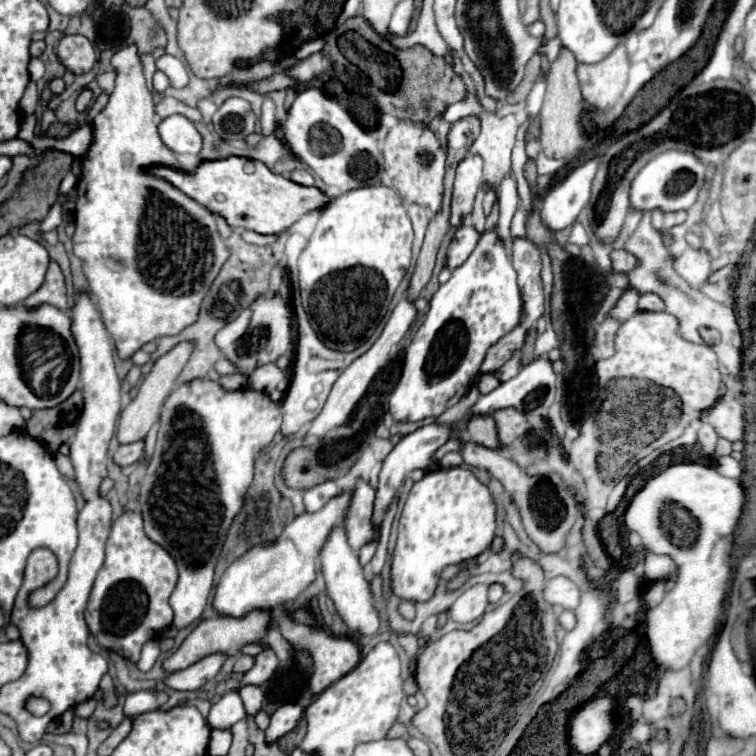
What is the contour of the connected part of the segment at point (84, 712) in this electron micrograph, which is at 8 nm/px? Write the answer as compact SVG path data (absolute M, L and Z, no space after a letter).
M88 699L88 701L80 703L80 705L76 705L76 707L74 707L74 715L76 715L76 717L82 717L82 719L90 719L90 717L94 715L96 703L98 703L96 699Z

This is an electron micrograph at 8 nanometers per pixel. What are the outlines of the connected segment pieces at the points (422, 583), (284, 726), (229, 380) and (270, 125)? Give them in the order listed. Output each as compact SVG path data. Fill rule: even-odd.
M450 467L426 473L414 483L402 509L396 549L392 553L392 593L408 601L428 601L448 565L478 557L496 531L496 505L484 483L470 469Z
M294 701L282 703L282 705L274 711L272 721L270 721L268 729L266 729L266 743L268 743L268 745L270 745L270 743L276 743L276 741L282 739L286 733L290 733L290 731L296 727L296 723L298 723L300 717L302 717L302 707L300 707L298 703L294 703Z
M237 373L233 375L222 376L219 379L219 383L226 389L237 390L246 387L247 378L244 375Z
M264 97L260 127L262 127L262 135L272 135L274 133L274 101L270 97Z

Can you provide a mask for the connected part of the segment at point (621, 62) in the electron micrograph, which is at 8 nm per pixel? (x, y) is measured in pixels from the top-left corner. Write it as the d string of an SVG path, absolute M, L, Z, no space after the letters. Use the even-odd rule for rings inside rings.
M618 45L608 57L594 65L578 65L582 97L592 107L608 111L622 97L628 79L628 55L624 45Z

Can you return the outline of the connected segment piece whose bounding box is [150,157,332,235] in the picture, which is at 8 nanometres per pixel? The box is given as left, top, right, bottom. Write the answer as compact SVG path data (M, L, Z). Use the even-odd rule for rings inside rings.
M228 157L218 161L204 161L194 173L176 171L170 167L150 169L154 175L168 179L188 197L204 203L212 213L222 215L230 227L244 227L260 235L276 235L294 225L304 213L322 209L332 199L318 187L298 185L282 175L272 173L264 163L244 157Z

